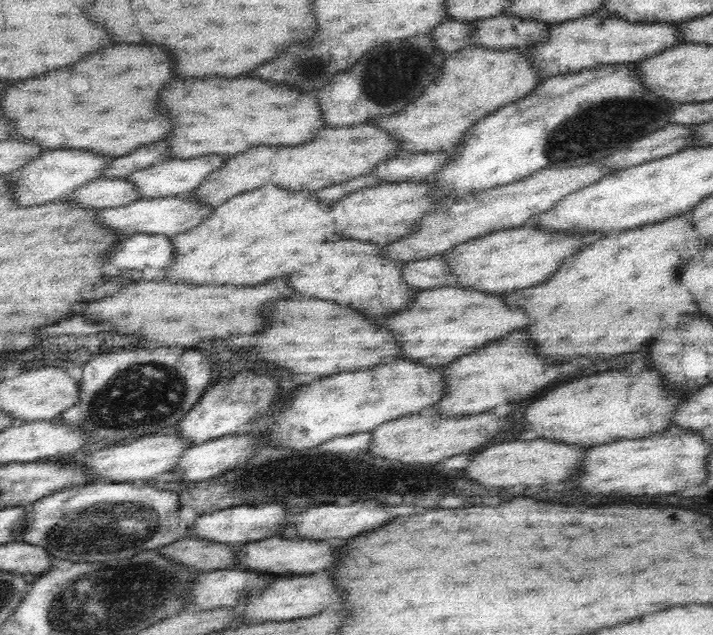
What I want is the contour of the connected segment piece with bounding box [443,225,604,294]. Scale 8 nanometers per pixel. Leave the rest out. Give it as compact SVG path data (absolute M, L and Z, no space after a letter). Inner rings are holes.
M525 225L476 238L452 248L443 256L453 270L454 285L472 287L484 293L507 294L530 288L532 284L538 286L540 282L546 282L564 260L572 258L574 254L602 238L604 237L600 232L573 236L566 232L545 232L536 226Z

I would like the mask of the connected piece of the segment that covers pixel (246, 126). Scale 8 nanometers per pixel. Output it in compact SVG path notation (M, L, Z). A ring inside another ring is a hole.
M190 78L168 84L160 96L162 110L174 118L174 132L168 136L168 158L189 159L204 155L233 157L252 146L300 146L310 142L324 128L318 96L314 92L292 90L280 84L268 84L260 78Z

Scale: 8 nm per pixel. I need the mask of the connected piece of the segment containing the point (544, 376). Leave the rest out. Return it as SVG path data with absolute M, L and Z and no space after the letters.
M514 332L500 344L488 346L474 354L462 356L442 372L446 383L446 396L430 409L440 415L471 415L489 411L500 404L519 404L524 398L534 396L534 390L544 390L562 378L564 364L554 364L528 352L528 334Z

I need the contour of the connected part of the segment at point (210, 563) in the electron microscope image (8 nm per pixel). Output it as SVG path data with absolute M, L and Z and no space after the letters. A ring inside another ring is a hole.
M188 537L160 547L158 553L188 565L190 569L208 572L230 569L236 562L236 555L234 555L236 549L237 546Z

